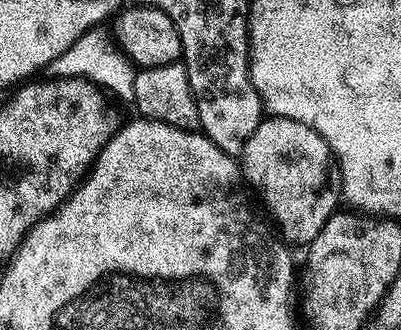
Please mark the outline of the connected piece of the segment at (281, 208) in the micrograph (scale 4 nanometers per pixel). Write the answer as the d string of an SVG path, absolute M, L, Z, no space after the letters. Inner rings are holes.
M264 117L243 149L241 174L242 170L281 226L280 237L291 246L310 245L329 216L338 211L343 198L342 172L324 138L307 125L288 117Z

